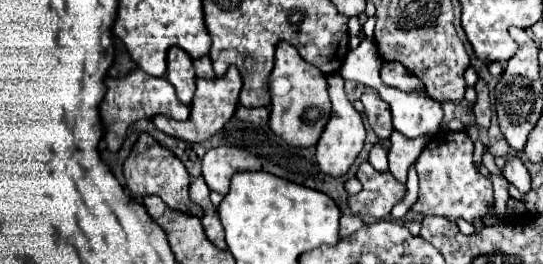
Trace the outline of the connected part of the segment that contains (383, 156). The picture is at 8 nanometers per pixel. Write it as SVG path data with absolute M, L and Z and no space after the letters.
M376 145L372 151L370 151L370 165L376 169L376 171L380 171L380 173L384 173L384 171L388 171L388 153L386 149L382 145Z

